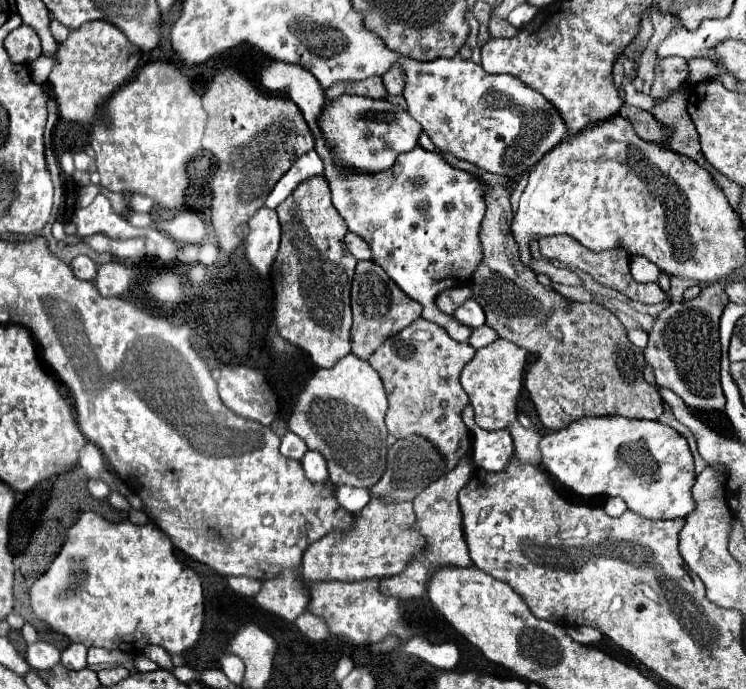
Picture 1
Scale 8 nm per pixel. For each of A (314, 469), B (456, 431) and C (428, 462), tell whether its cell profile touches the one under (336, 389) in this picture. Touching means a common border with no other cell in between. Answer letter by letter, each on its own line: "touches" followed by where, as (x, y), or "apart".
A: touches (324, 460)
B: touches (382, 384)
C: touches (378, 481)

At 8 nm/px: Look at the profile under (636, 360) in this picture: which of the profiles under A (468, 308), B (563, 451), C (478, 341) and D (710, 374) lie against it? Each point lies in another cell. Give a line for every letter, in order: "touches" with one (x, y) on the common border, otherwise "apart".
A: touches (482, 308)
B: touches (604, 416)
C: touches (492, 329)
D: touches (643, 357)

